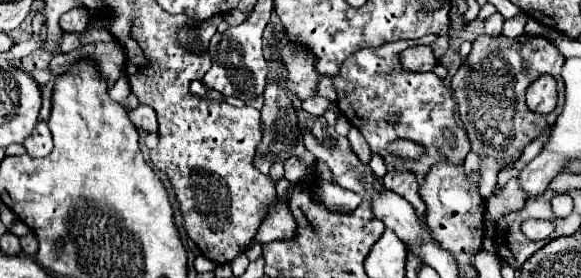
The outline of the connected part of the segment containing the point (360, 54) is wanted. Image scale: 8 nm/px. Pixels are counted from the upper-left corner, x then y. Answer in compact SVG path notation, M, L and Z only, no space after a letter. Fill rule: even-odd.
M430 34L420 40L400 40L378 48L364 48L352 54L340 68L340 76L334 76L334 86L338 92L336 106L340 112L364 134L372 152L382 154L388 170L412 170L422 182L424 174L440 158L452 162L462 162L470 152L470 140L454 120L454 100L452 92L436 74L408 74L398 64L400 50L414 44L432 44L438 36ZM396 116L398 122L390 124L386 118ZM444 132L454 132L454 138L444 138ZM396 140L412 140L424 146L424 154L418 160L400 160L398 156L386 156L386 148Z

